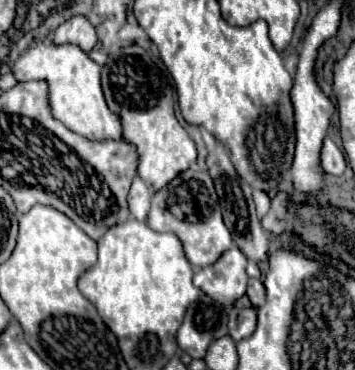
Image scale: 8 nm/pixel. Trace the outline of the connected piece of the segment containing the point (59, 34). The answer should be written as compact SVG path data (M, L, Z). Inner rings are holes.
M73 16L71 20L63 22L55 34L53 34L53 44L77 44L81 50L89 52L97 42L97 34L95 28L91 26L91 22L83 16Z

